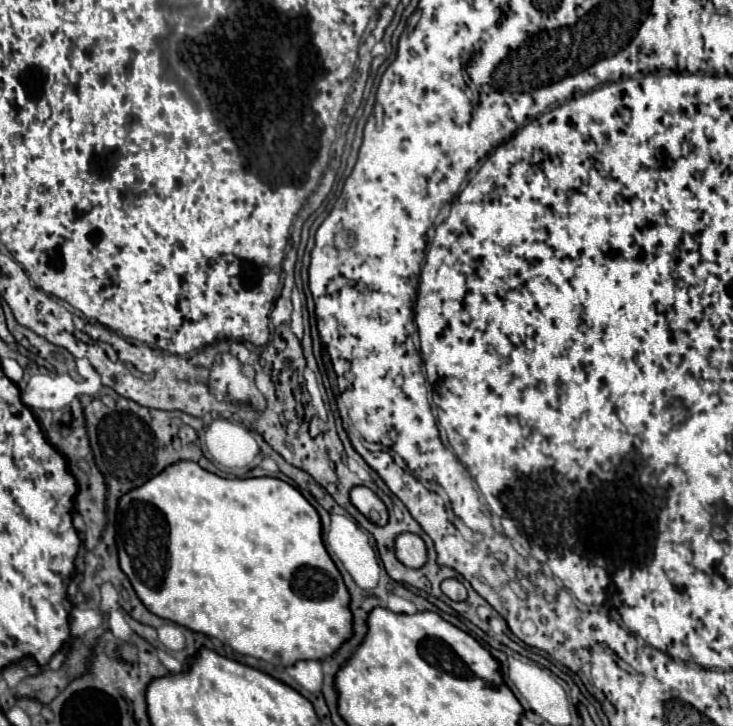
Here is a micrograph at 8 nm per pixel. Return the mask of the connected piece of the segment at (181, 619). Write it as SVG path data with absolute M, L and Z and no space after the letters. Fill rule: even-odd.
M180 460L178 464L172 464L172 466L164 468L160 474L146 480L142 486L124 494L118 502L118 522L122 526L122 528L116 528L116 546L118 546L120 568L128 576L132 588L136 590L136 594L144 602L144 606L148 606L148 610L160 618L172 620L194 632L204 632L208 636L214 636L220 642L226 642L234 652L260 658L274 666L290 666L298 660L320 660L324 656L330 656L330 652L334 652L334 648L338 648L338 644L342 644L346 640L346 636L350 636L350 612L346 612L346 586L322 542L320 516L314 510L314 506L294 486L290 486L284 480L278 480L278 478L228 480L228 478L220 478L212 472L206 472L196 462ZM160 516L164 516L166 526L168 526L168 542L166 542L168 564L164 568L162 578L160 578Z

